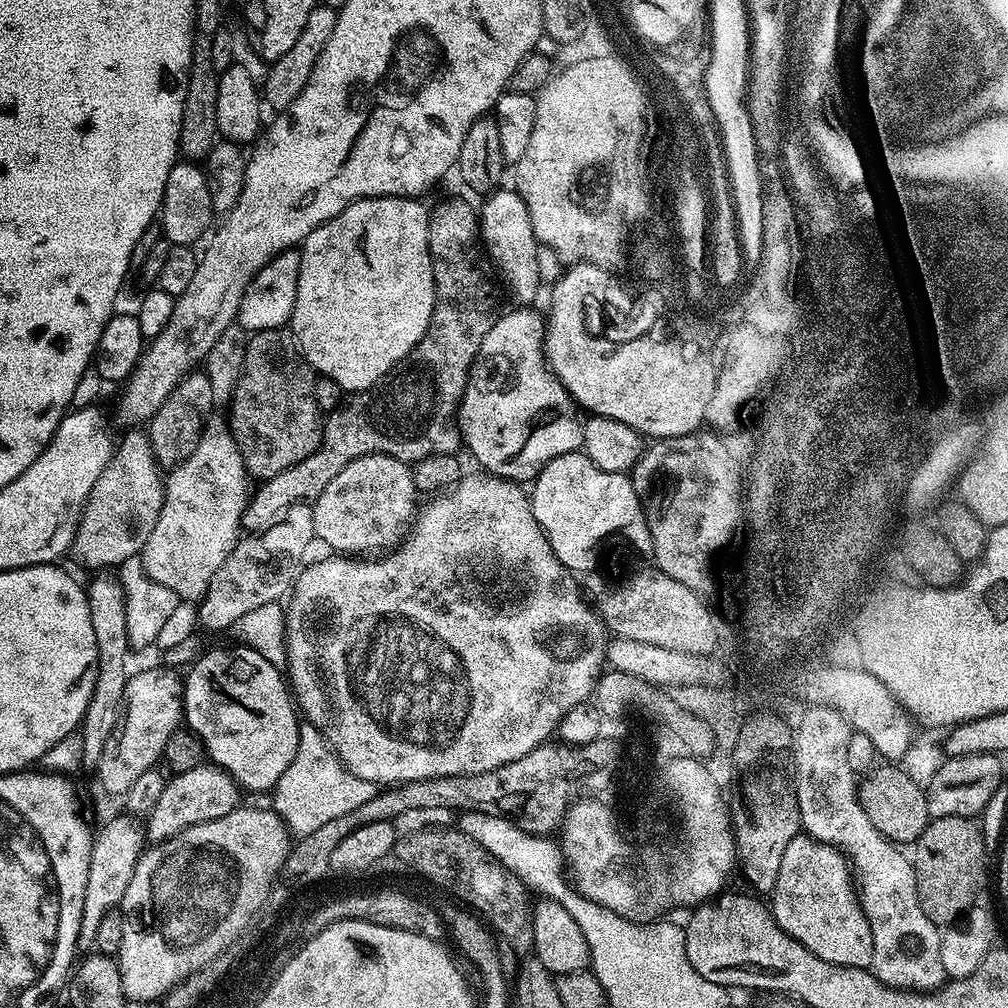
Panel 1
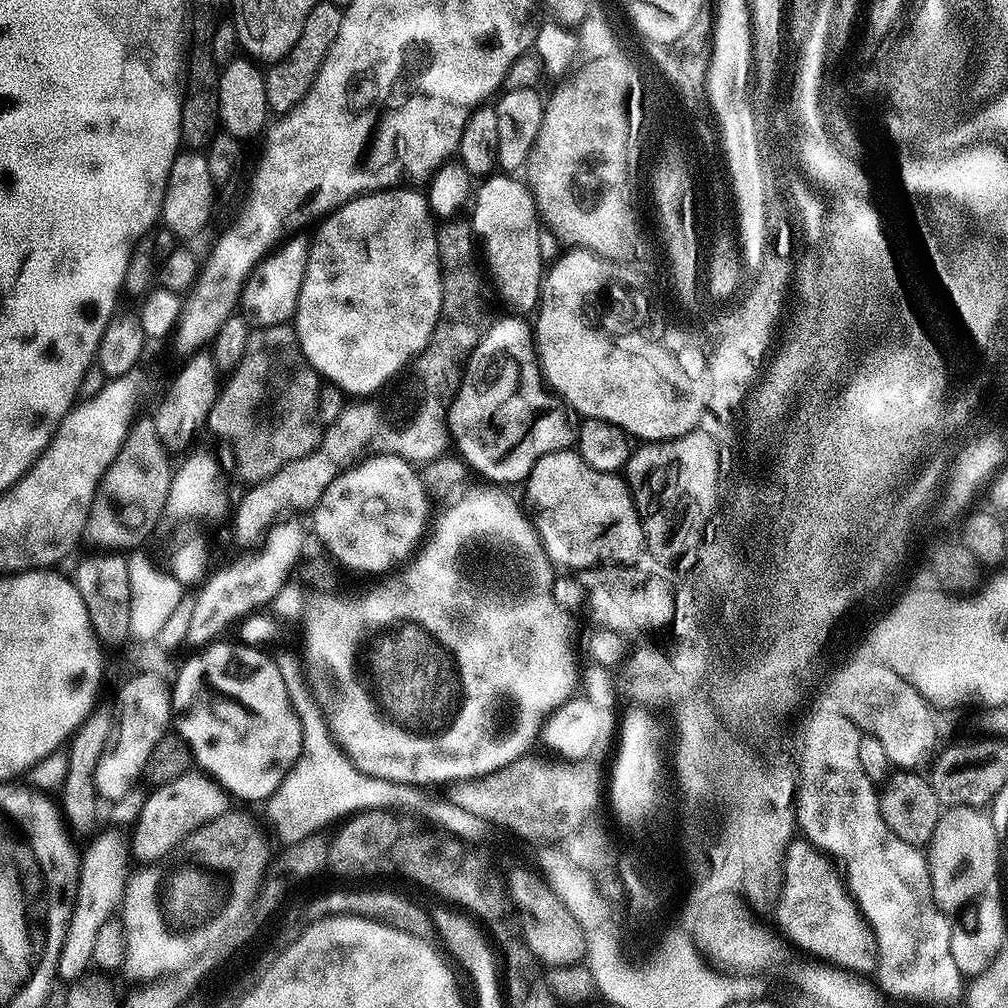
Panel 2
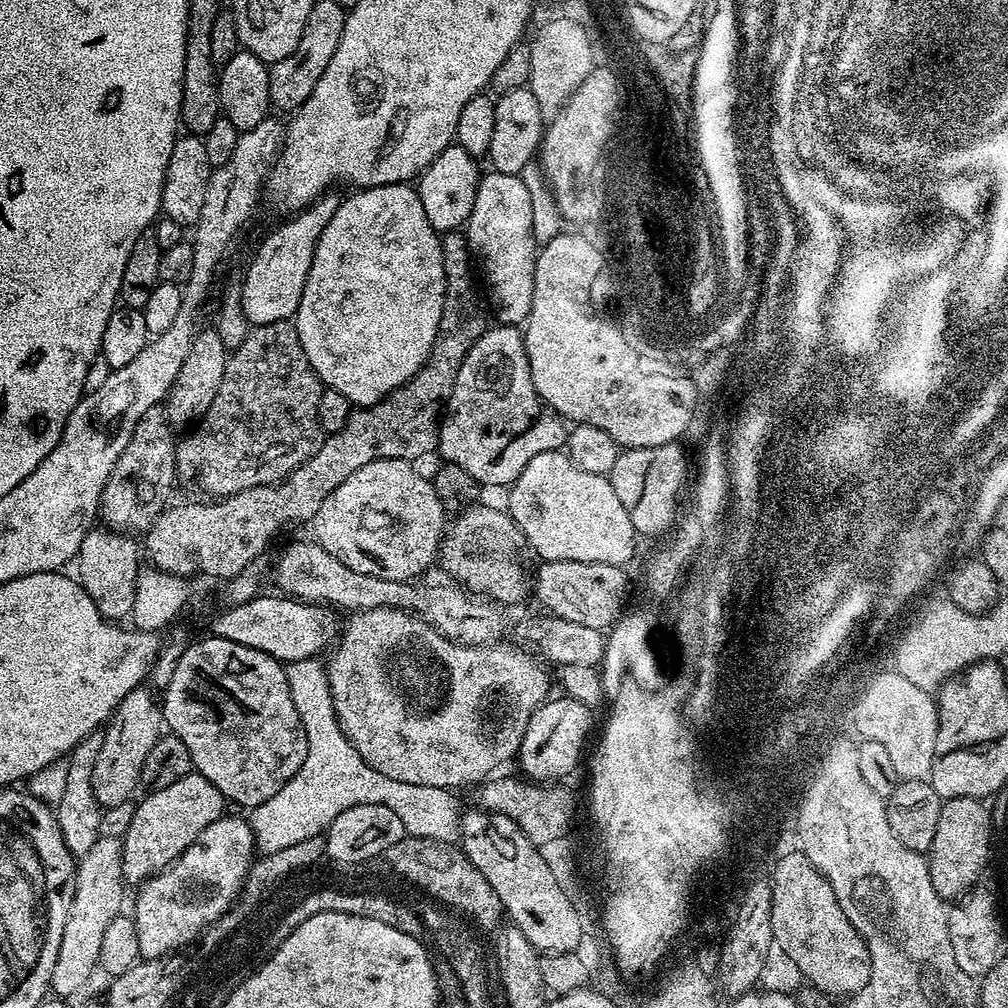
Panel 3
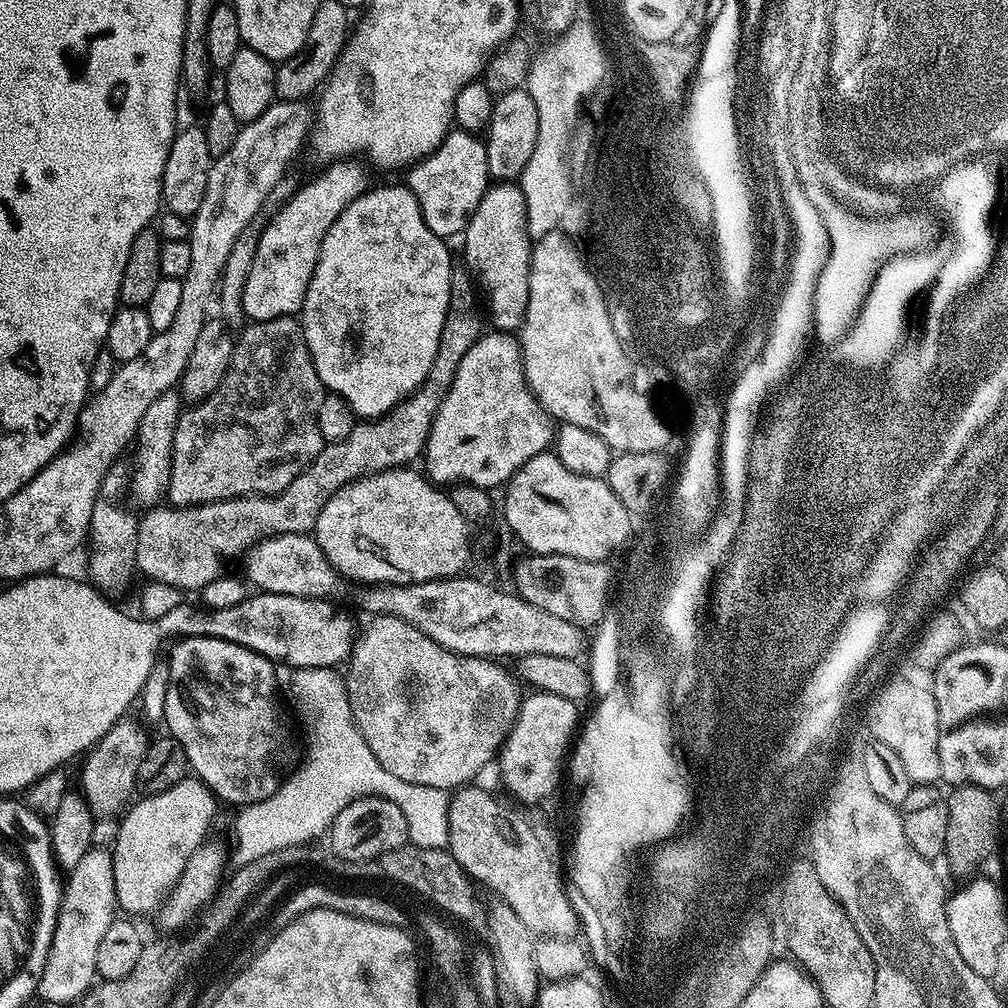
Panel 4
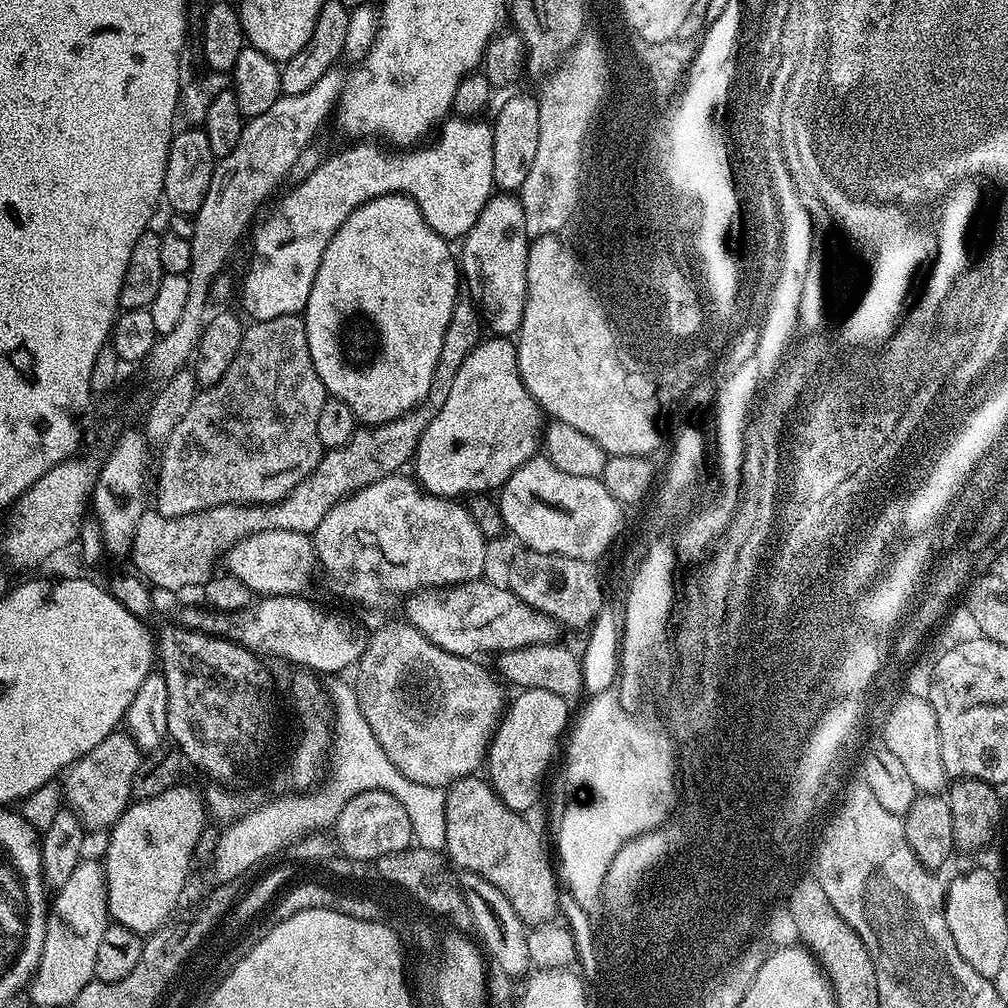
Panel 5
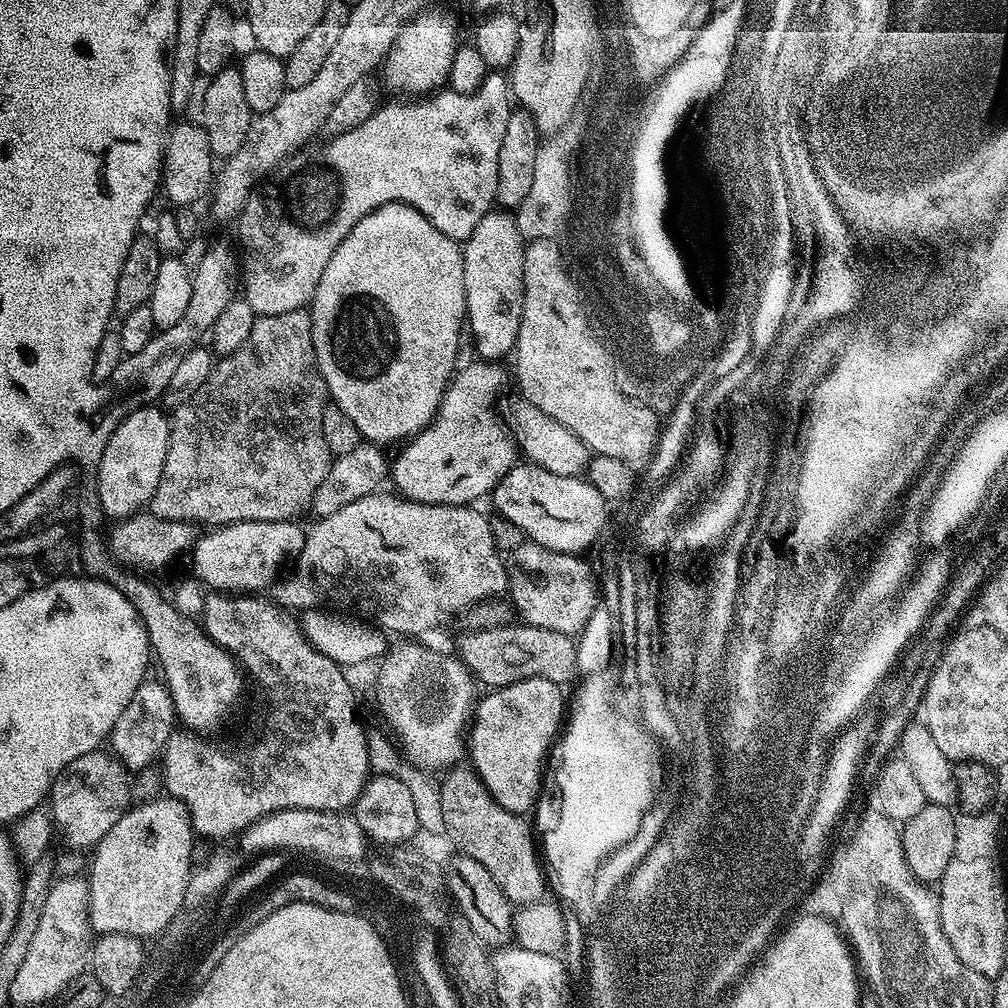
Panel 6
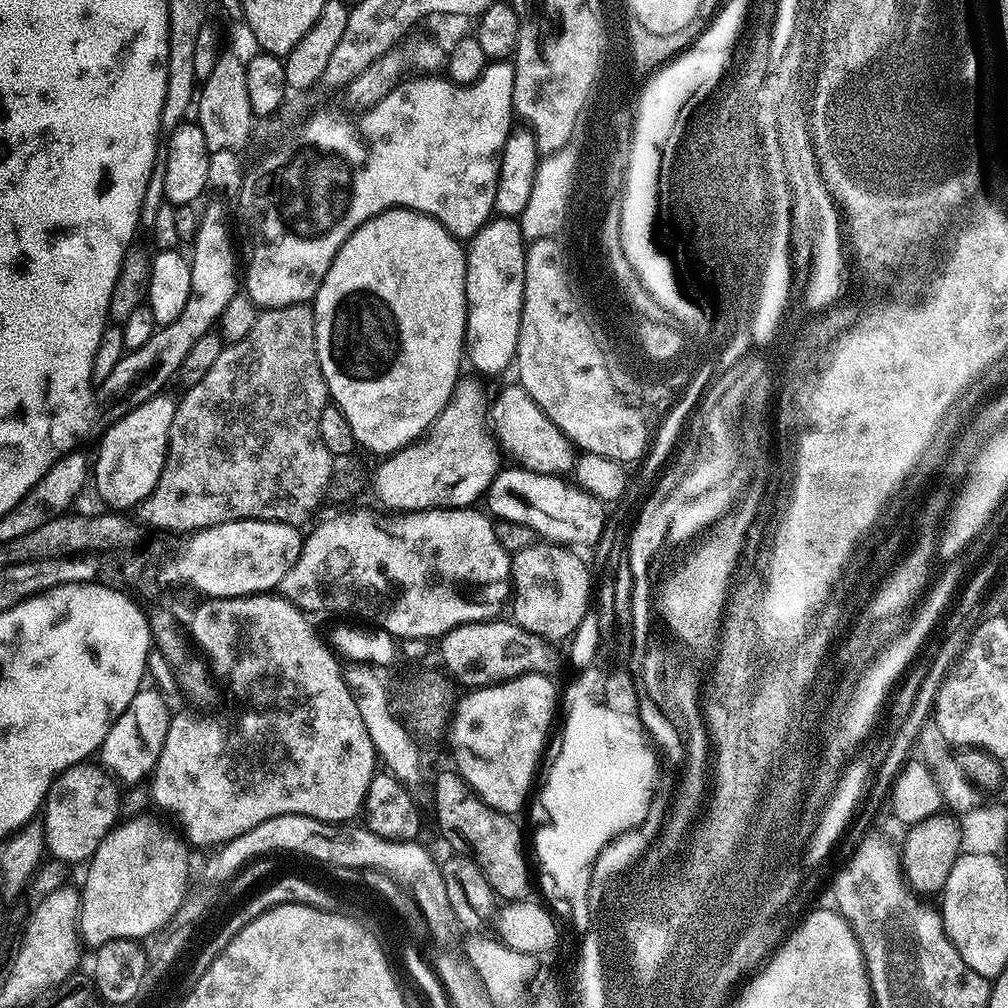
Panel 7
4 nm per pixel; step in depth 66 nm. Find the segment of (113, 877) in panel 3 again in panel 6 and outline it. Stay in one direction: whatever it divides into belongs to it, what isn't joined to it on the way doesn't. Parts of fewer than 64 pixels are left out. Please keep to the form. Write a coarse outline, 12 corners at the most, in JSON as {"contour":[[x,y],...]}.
{"contour":[[83,875],[38,909],[13,1005],[55,1001],[90,960]]}

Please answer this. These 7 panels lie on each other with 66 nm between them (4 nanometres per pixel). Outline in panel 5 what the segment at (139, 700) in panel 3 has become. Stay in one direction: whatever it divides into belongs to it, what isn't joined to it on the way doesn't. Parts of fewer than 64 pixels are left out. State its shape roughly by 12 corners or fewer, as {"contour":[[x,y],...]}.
{"contour":[[109,734],[62,773],[85,829],[111,829],[133,803],[142,751]]}

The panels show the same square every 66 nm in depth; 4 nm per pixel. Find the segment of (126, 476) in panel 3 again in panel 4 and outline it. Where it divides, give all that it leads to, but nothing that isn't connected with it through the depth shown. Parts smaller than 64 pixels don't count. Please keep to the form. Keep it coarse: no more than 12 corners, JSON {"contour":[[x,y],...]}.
{"contour":[[182,397],[150,402],[134,441],[132,500],[165,499]]}

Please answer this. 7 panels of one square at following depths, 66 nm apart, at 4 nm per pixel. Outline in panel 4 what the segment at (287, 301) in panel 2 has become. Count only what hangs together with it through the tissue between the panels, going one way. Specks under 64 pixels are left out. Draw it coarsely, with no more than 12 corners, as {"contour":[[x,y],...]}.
{"contour":[[332,162],[262,230],[244,314],[295,317],[322,238],[365,191]]}

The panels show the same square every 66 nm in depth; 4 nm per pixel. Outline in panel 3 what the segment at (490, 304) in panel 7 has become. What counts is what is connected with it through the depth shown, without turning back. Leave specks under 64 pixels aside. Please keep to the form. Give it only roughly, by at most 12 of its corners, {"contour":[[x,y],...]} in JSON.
{"contour":[[485,171],[466,235],[501,325],[534,306],[523,175]]}

